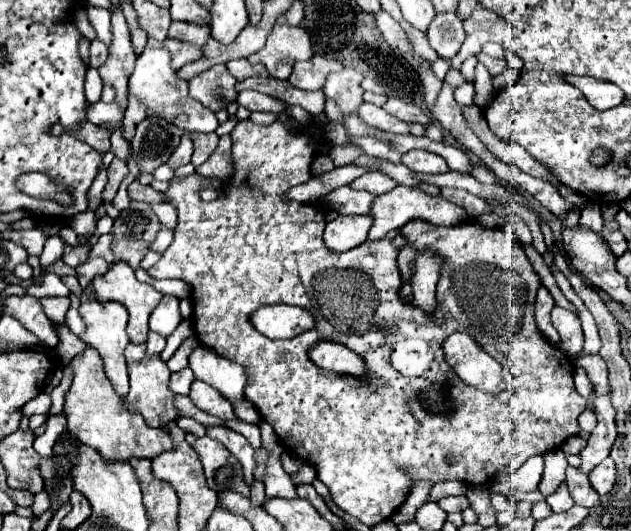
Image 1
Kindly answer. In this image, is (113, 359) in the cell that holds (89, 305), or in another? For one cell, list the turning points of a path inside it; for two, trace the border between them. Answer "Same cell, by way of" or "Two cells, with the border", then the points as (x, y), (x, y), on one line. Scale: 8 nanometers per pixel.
Same cell, by way of (104, 332)

